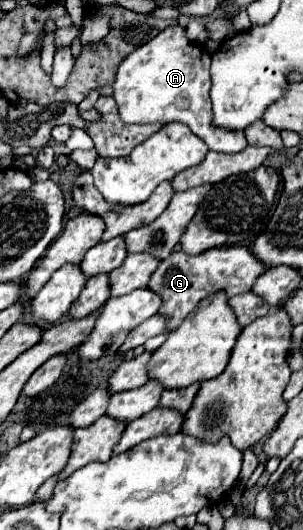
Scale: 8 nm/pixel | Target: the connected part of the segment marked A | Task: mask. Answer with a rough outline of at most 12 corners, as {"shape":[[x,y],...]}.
{"shape":[[170,25],[116,69],[124,123],[188,125],[212,151],[210,53]]}

